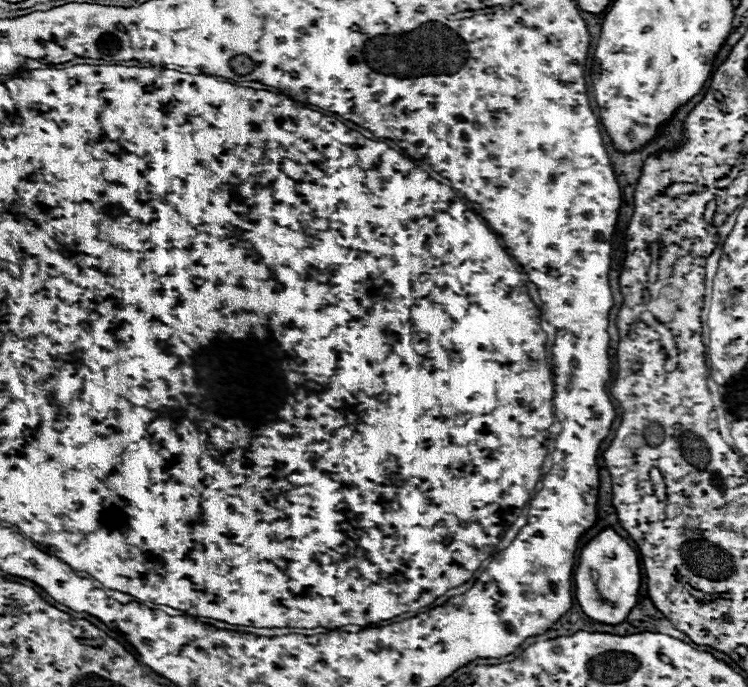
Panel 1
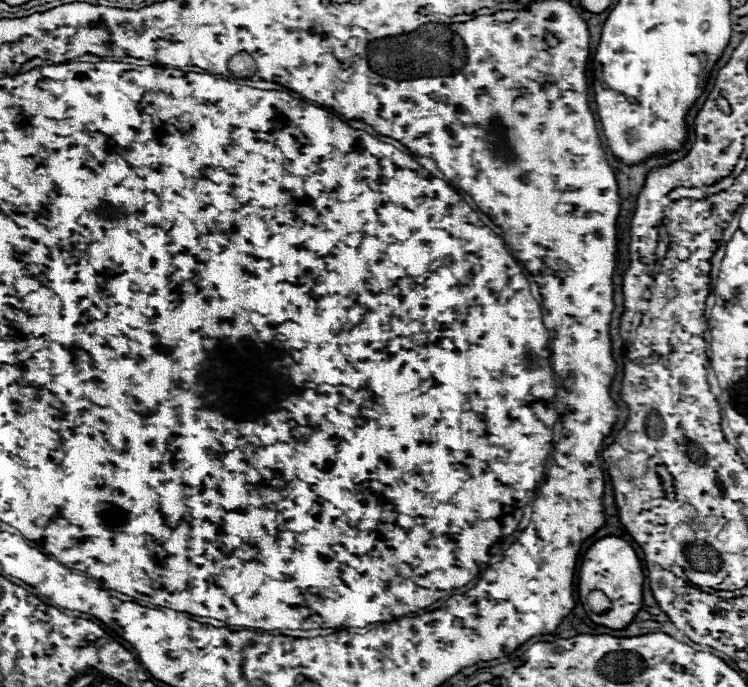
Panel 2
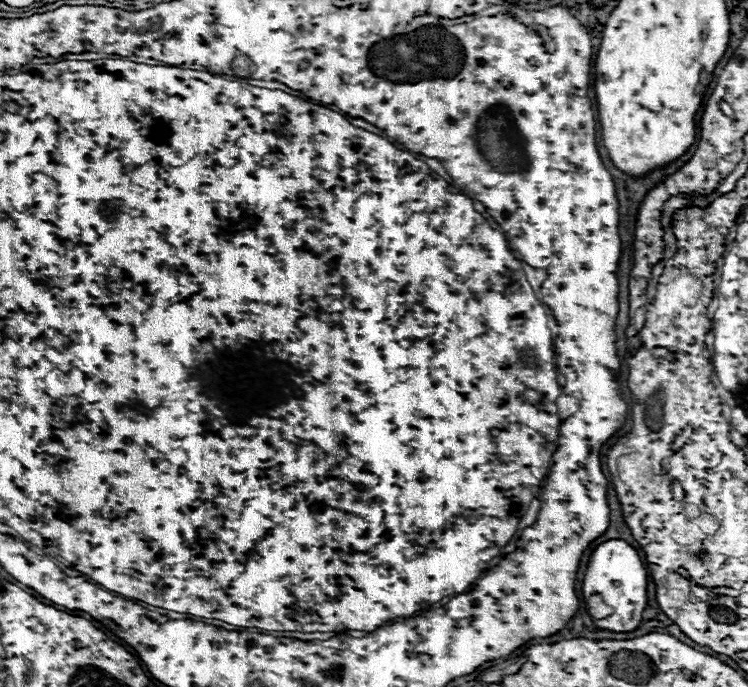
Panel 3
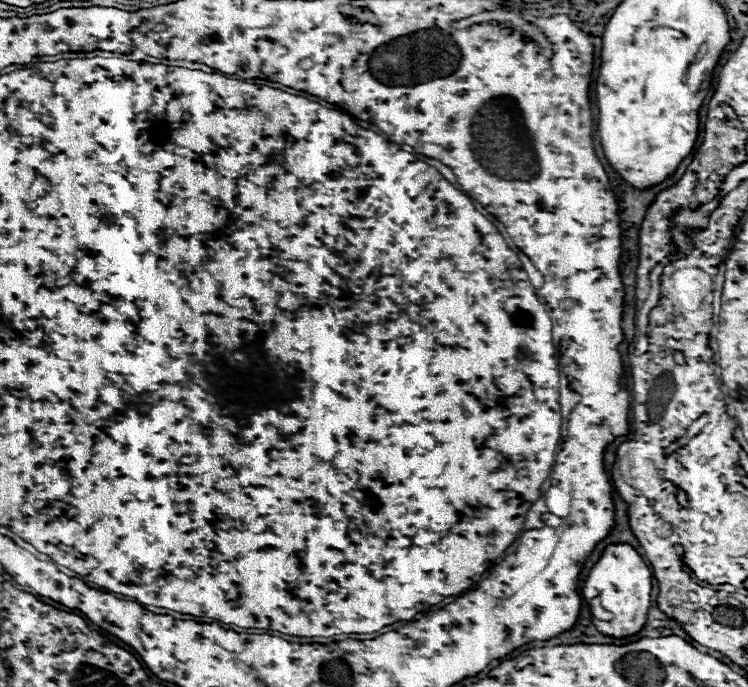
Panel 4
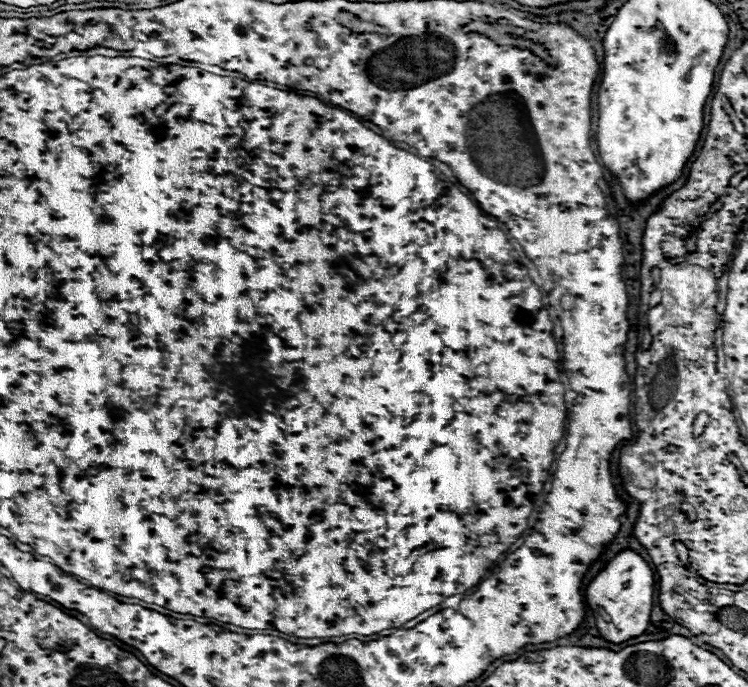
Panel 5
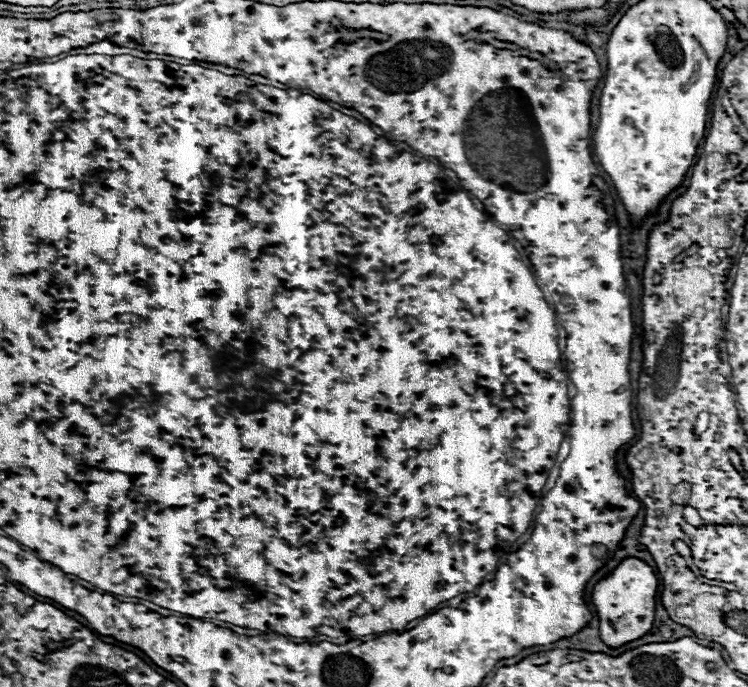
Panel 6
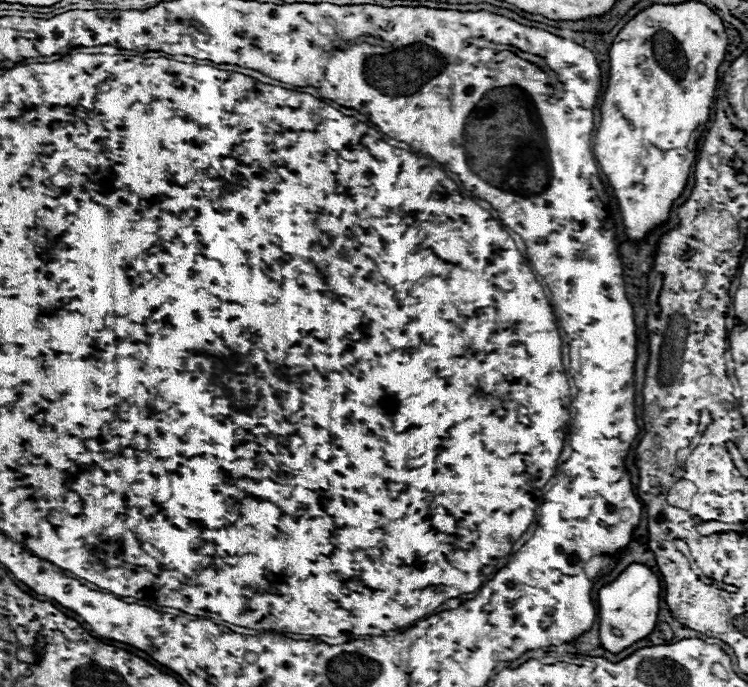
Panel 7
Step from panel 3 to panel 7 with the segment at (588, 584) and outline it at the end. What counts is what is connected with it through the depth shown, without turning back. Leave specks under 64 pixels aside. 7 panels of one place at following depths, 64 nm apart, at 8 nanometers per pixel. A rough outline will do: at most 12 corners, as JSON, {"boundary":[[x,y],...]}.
{"boundary":[[630,564],[598,590],[600,642],[618,654],[658,620],[660,580]]}

